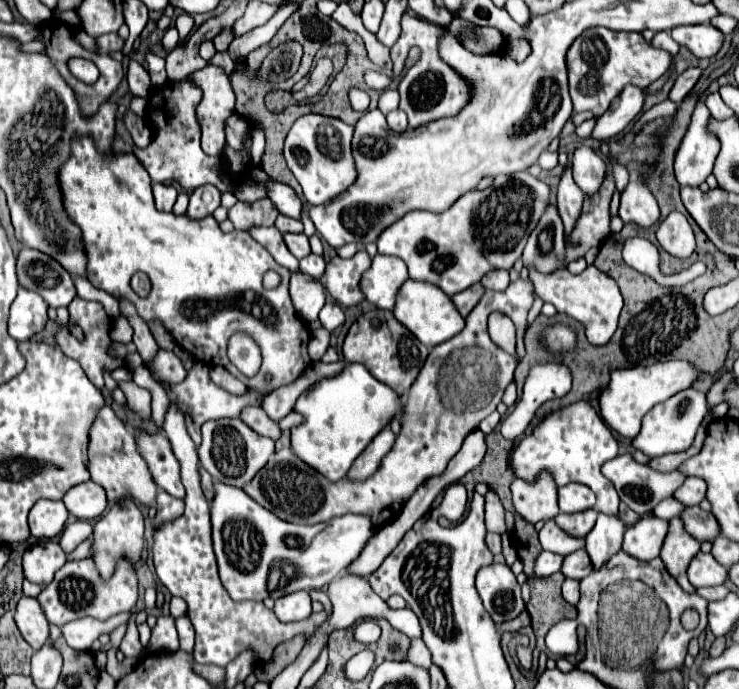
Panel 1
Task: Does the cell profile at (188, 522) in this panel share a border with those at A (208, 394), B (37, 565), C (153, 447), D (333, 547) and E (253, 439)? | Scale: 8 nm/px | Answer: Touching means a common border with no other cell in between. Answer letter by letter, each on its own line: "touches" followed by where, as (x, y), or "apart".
A: touches (185, 421)
B: apart
C: touches (178, 461)
D: touches (217, 564)
E: touches (198, 457)

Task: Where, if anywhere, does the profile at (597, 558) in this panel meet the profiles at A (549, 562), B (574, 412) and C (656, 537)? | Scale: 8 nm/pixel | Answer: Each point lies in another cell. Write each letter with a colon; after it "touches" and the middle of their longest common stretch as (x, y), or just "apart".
A: apart
B: touches (607, 513)
C: touches (623, 537)

